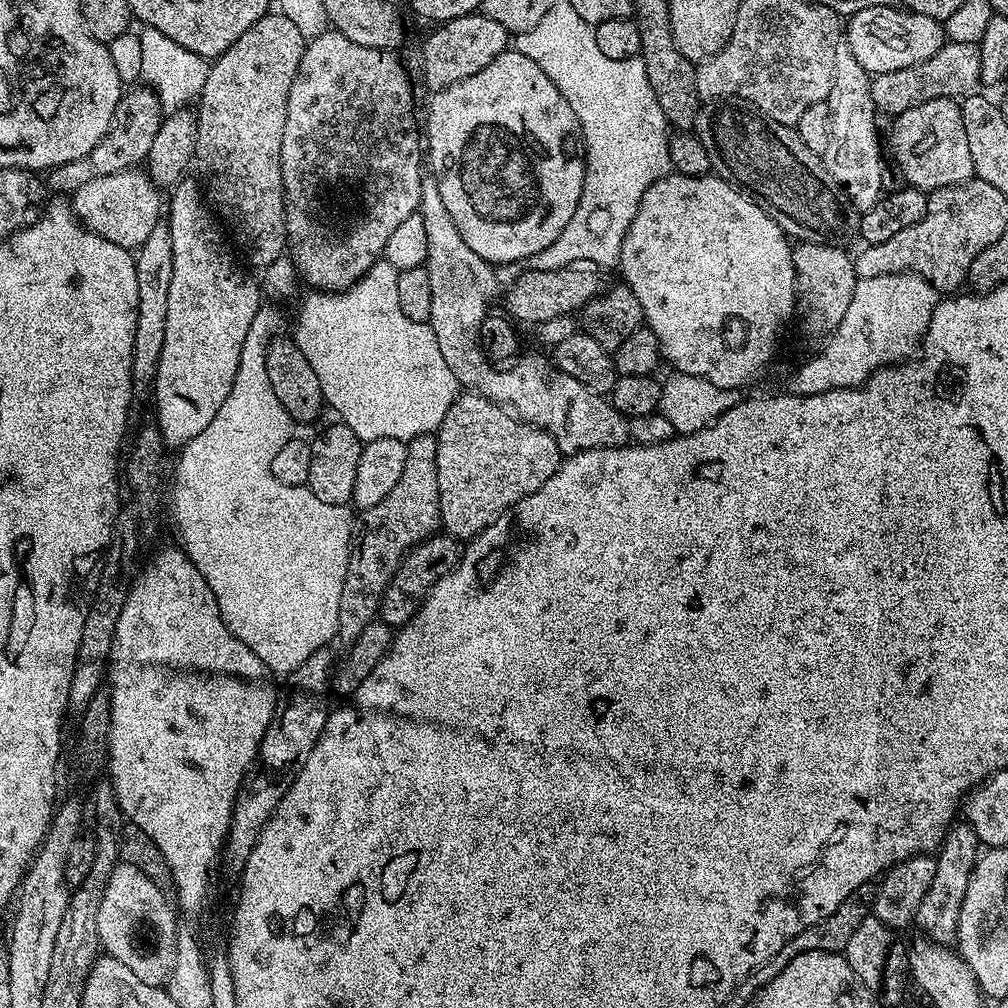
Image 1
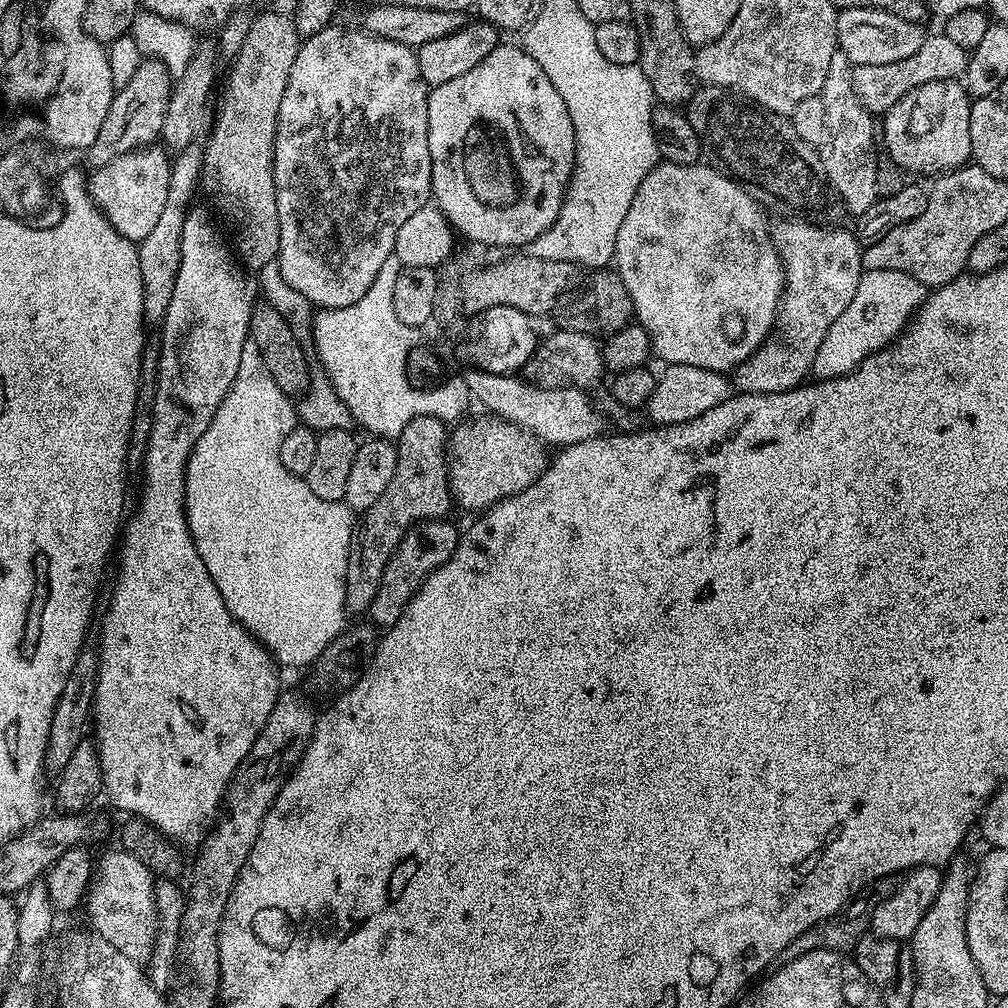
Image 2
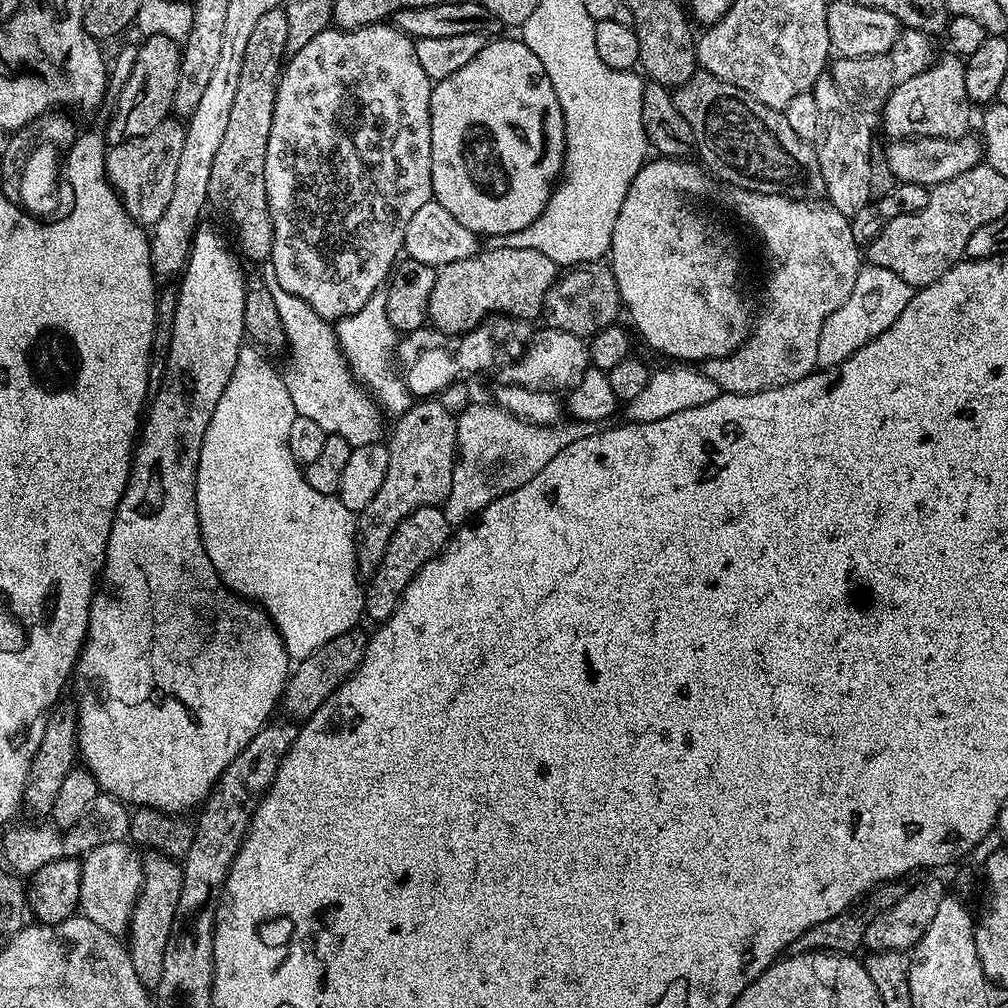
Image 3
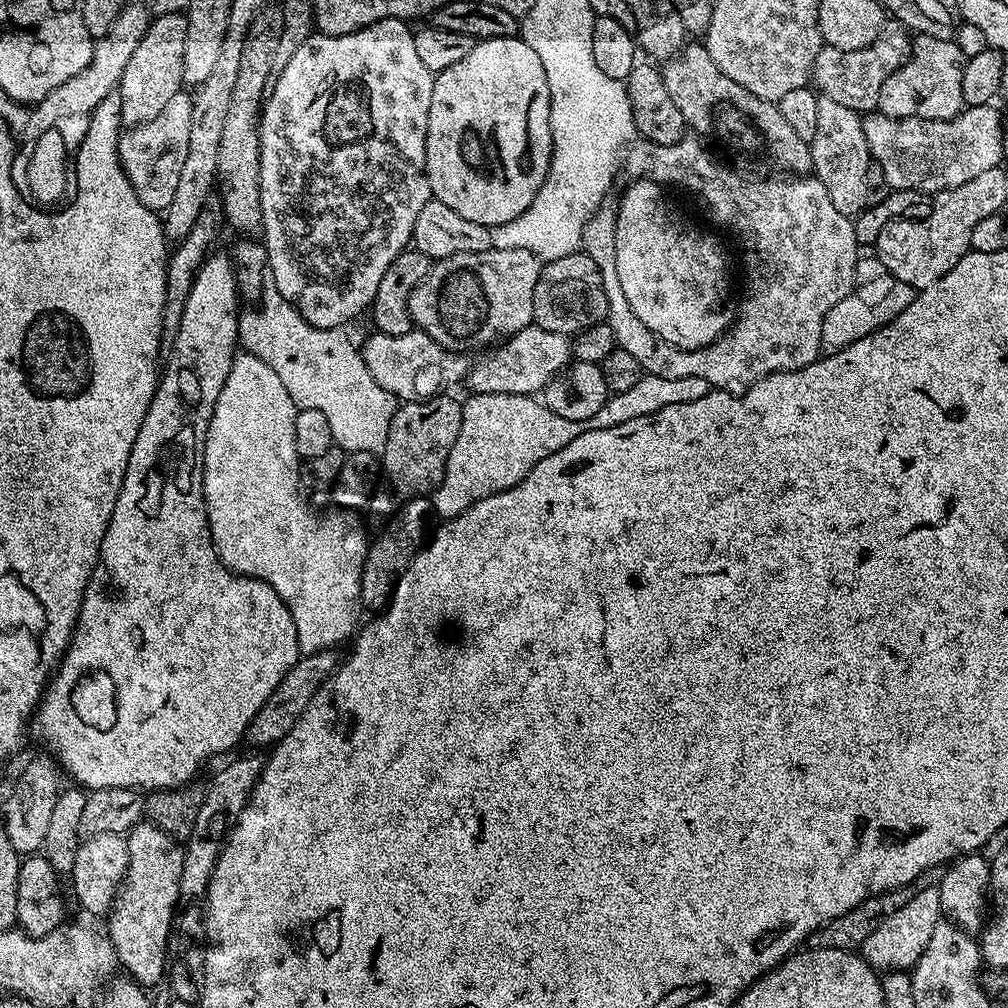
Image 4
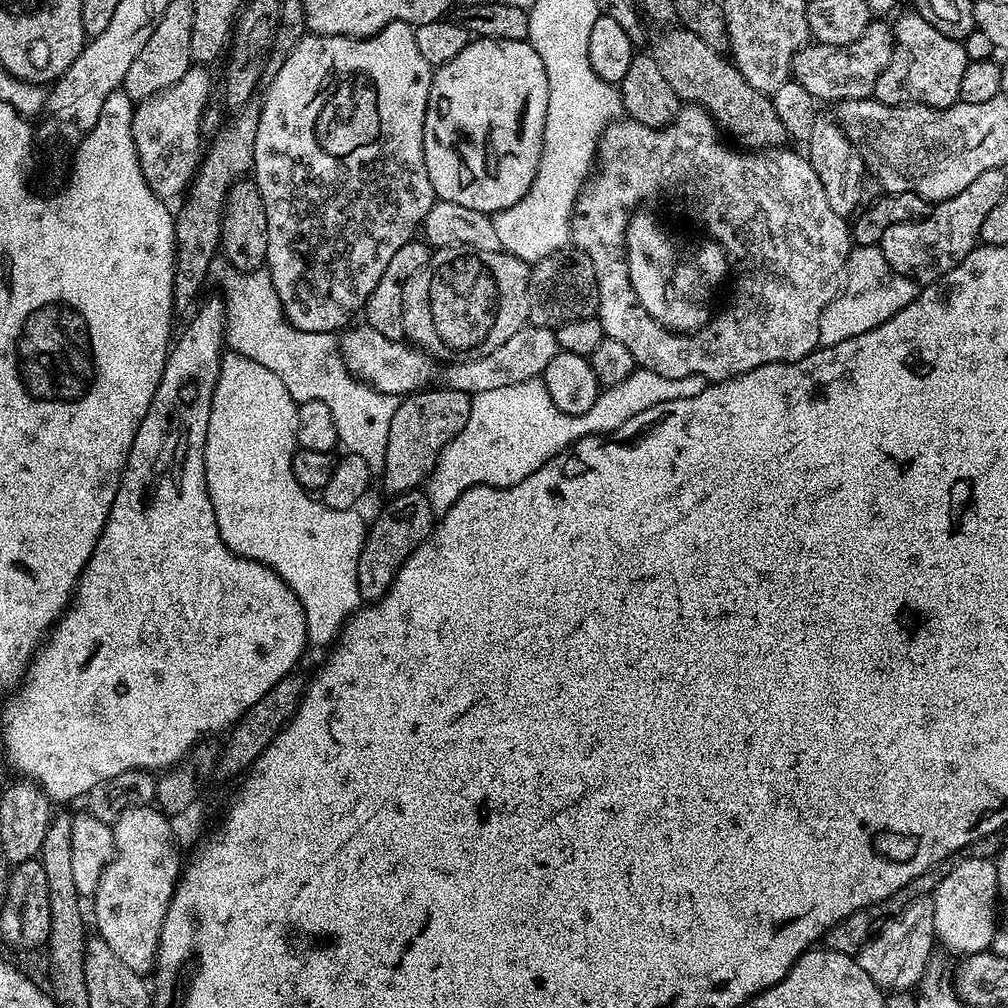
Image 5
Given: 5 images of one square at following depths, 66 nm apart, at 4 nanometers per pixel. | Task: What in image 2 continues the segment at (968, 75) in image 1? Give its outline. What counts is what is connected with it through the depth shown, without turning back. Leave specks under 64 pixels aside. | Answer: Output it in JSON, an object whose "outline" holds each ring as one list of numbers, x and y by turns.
{"outline":[[942,34,929,35,922,42,922,46,918,46,918,50,910,54,910,58,902,58,898,62,886,62,882,66,855,65,852,68,852,85,864,108,873,114,883,114,890,110,890,106,894,106,894,102,910,94,910,90,926,86,926,82,963,77,968,66,968,57,966,49,950,42,950,38]]}

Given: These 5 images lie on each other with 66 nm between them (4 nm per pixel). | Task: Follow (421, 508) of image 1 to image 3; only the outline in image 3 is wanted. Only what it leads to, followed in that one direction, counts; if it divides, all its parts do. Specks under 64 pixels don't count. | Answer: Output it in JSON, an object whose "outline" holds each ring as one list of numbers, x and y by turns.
{"outline":[[424,398,413,403,404,413,397,415,392,428,392,437,387,437,390,462,386,465,386,482,382,482,382,490,374,494,370,506,359,512,356,521,356,571,361,577,367,578,376,572,376,567,382,562,382,554,386,554,386,546,394,534,396,527,414,510,422,506,440,506,447,500,452,492,452,479,458,459,456,446,456,421,457,417,447,409,439,399]]}

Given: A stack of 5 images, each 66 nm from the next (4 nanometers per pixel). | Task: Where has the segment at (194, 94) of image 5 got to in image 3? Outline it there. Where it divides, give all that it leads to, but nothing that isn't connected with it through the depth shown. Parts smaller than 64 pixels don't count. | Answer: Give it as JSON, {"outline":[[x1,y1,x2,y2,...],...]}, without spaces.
{"outline":[[169,118,162,121,158,126,154,126,154,130,150,130,150,134,146,134,142,138,130,138,126,142,121,144,111,145,107,149,104,158,104,173,108,175,108,180,111,182,112,187,116,189,118,195,120,195,120,201,123,202,125,210,131,214,132,219,141,226,151,226,158,222,158,218,162,218,162,214,166,214,166,206,170,202,170,193,174,190,174,177,178,170,178,161,180,161,182,155,182,142,184,141,184,124,179,119]]}

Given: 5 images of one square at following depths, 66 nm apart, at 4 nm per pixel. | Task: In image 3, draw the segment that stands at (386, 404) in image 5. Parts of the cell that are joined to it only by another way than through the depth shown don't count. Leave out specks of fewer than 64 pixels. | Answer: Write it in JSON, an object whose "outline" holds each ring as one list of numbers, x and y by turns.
{"outline":[[273,283,272,293,278,304,282,330,288,339,287,347,292,348,292,357,288,360,288,370,283,373,283,380,297,415,313,419,325,433,345,438,353,448,377,443,383,437,383,413,369,391,350,371,335,327,314,314,302,298,286,294,282,286]]}

